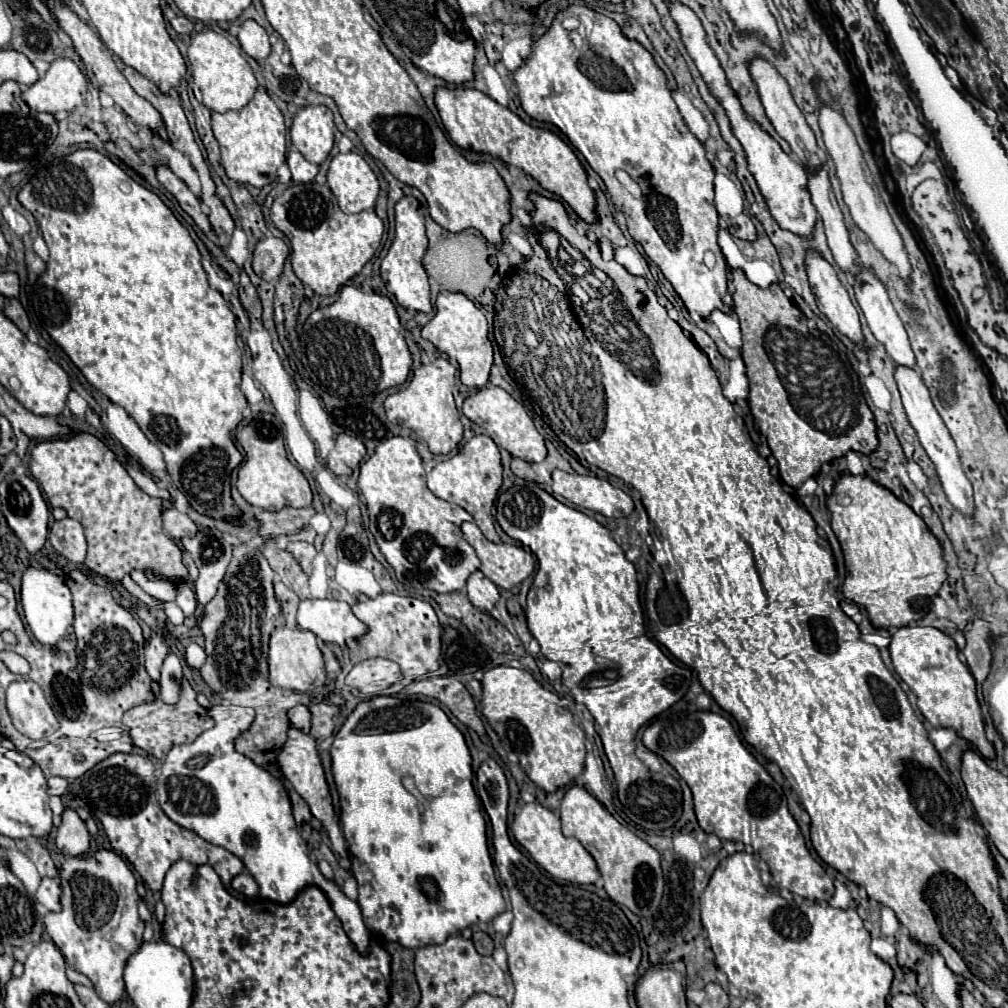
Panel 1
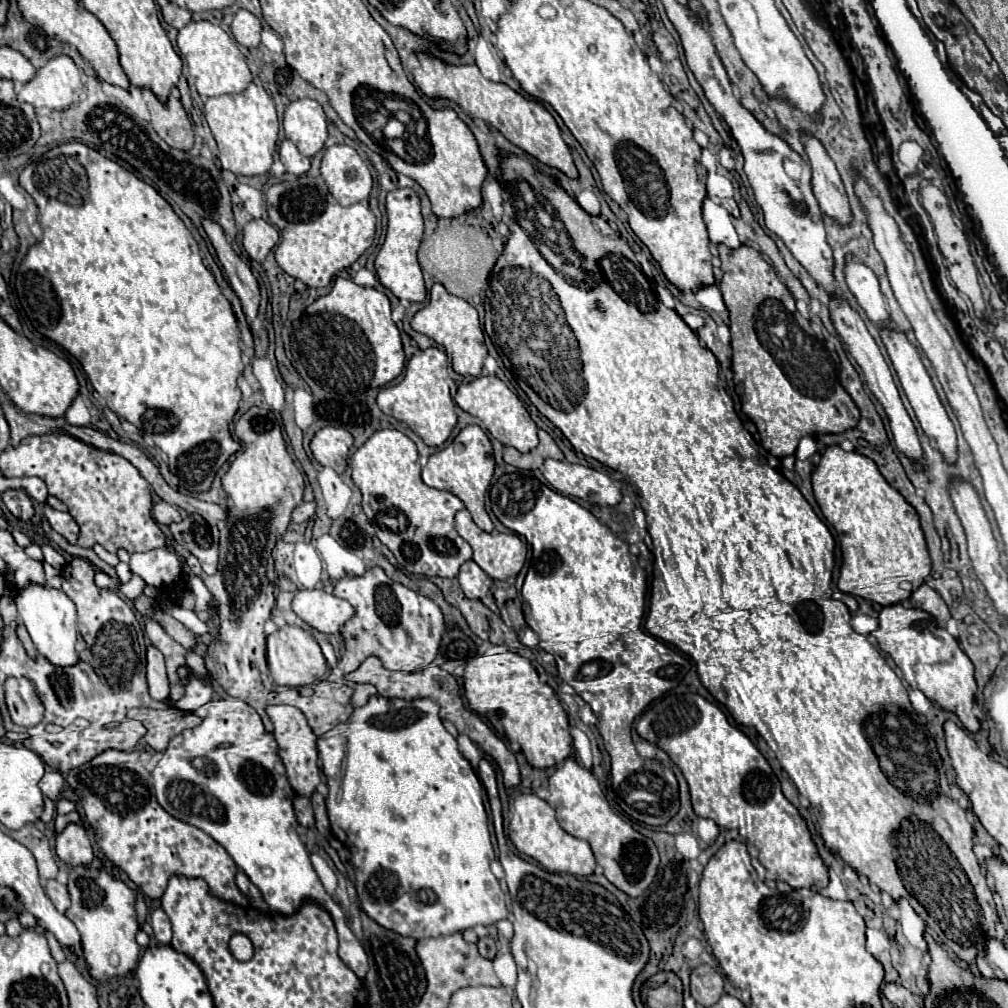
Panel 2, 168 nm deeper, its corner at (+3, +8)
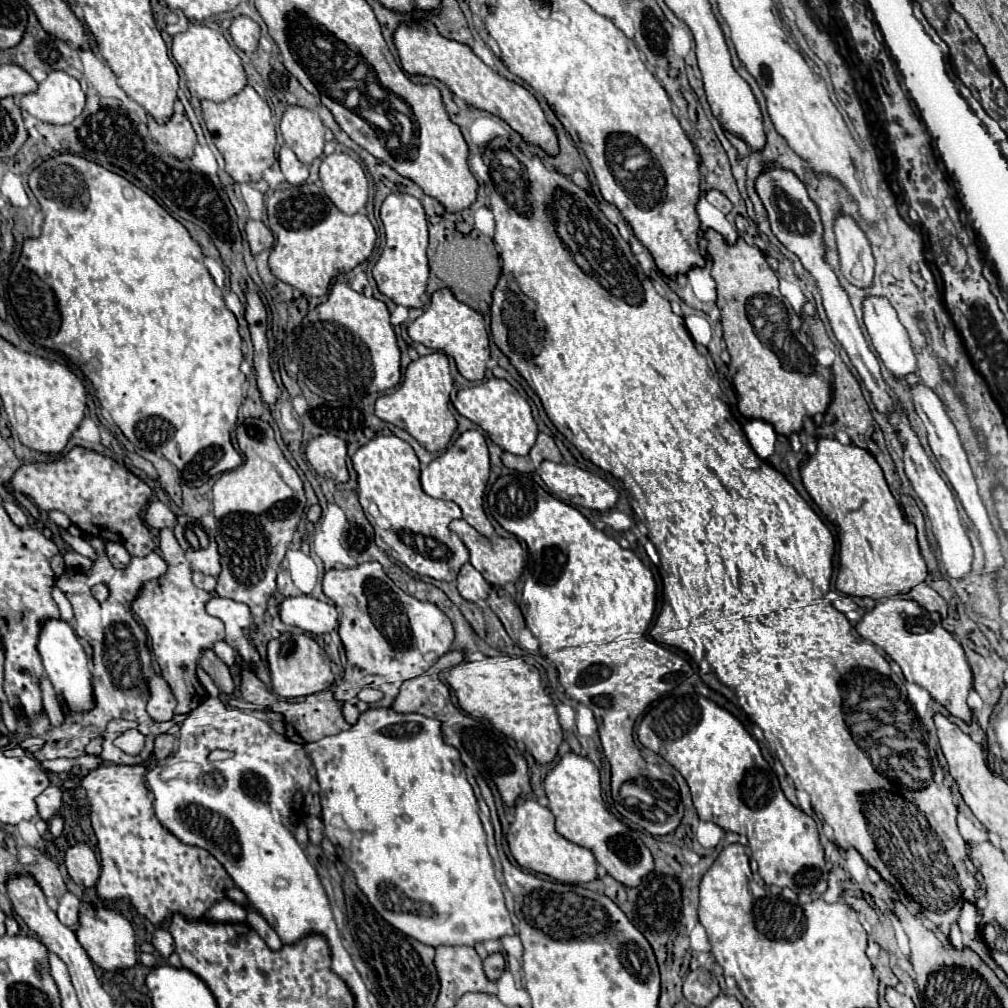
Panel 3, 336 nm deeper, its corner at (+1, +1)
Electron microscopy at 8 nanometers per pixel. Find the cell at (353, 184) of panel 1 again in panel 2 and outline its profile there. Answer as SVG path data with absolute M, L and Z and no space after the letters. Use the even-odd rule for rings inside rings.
M333 145L325 149L321 177L327 183L331 195L343 207L367 201L373 187L373 177L367 163L349 145Z

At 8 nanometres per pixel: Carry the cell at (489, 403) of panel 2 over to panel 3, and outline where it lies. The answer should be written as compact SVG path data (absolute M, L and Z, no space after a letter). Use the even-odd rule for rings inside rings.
M491 378L491 380L485 380L477 386L471 386L471 388L463 388L457 392L457 398L453 402L455 410L469 418L471 422L479 424L485 428L487 436L497 444L501 446L505 452L511 452L511 454L519 454L519 456L527 456L531 446L535 444L535 438L537 438L537 424L533 420L533 414L531 414L531 406L527 404L527 400L503 378Z

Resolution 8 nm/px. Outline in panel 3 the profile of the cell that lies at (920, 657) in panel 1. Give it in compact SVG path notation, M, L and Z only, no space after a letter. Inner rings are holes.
M887 598L865 612L855 624L855 630L861 638L883 648L901 666L909 682L923 686L953 716L971 722L971 710L965 700L973 688L973 674L961 644L941 626L941 616L937 612L925 610L915 600Z

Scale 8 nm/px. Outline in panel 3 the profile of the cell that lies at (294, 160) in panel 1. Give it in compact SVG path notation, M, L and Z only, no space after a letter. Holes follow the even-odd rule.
M283 146L279 150L279 164L285 180L293 186L301 186L309 176L309 168L297 160L295 152L289 146Z

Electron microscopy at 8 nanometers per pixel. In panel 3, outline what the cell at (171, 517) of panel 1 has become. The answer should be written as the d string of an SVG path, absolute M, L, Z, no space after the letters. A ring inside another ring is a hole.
M153 500L145 508L145 522L147 522L147 526L157 528L157 530L173 528L175 526L175 514L163 502Z

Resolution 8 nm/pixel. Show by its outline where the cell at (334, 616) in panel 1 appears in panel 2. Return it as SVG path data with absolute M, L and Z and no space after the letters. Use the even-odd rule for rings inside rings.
M319 589L297 591L293 599L293 611L321 633L337 633L341 625L355 617L355 609L345 599Z

